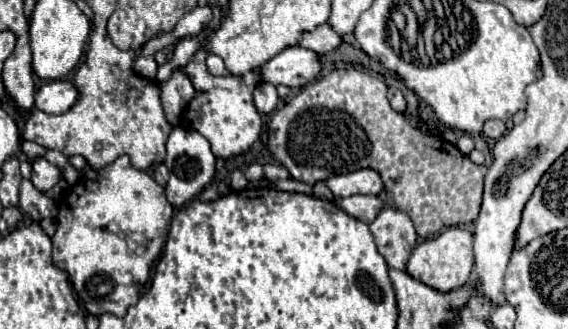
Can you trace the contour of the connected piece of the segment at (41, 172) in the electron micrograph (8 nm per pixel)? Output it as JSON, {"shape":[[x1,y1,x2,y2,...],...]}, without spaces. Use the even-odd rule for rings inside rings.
{"shape":[[35,159,33,161,33,175,31,175,31,183,39,189,39,191,49,191,53,185,57,185,59,181,59,169,55,165,51,165,45,159]]}

